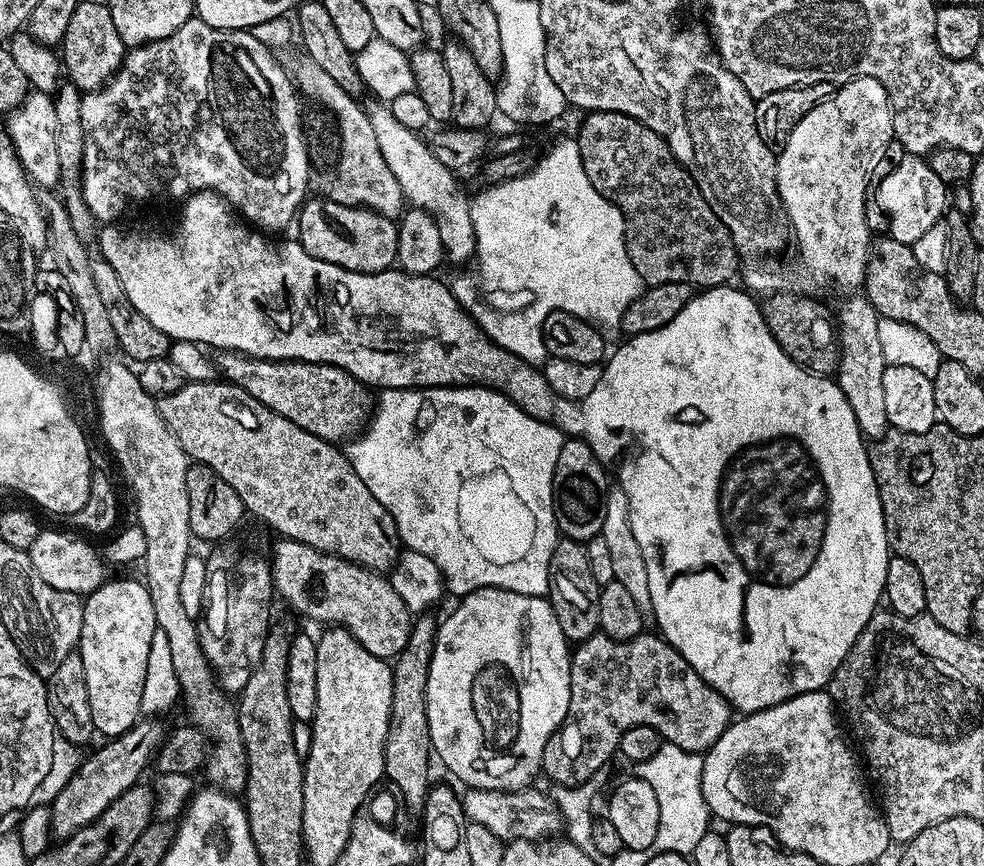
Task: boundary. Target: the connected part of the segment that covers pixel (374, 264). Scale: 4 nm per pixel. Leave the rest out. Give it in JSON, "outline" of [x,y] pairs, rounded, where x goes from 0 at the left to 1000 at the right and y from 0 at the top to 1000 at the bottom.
{"outline":[[[332,229],[317,230],[314,230],[303,246],[303,260],[305,259],[303,281],[316,296],[327,298],[327,303],[335,303],[339,307],[348,307],[352,312],[368,316],[392,314],[402,305],[404,289],[402,254],[378,245],[375,240],[352,238]]]}

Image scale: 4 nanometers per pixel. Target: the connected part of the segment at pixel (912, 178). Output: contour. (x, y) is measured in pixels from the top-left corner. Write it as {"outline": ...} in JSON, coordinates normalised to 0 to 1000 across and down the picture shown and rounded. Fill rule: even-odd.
{"outline":[[[921,178],[904,201],[889,214],[888,230],[901,249],[901,271],[927,283],[945,266],[945,261],[956,258],[965,236],[965,217],[949,201],[940,181]]]}

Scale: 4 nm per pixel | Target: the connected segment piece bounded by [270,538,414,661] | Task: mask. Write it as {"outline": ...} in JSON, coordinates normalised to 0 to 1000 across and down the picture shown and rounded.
{"outline":[[[285,621],[279,626],[282,628],[276,633],[274,650],[278,684],[284,692],[286,688],[303,710],[329,721],[325,723],[351,725],[372,751],[376,751],[378,758],[383,758],[386,762],[397,763],[407,756],[419,731],[421,711],[413,704],[413,695],[404,691],[397,669],[387,662],[377,661],[374,656],[358,651],[354,647],[304,628],[301,624]]]}

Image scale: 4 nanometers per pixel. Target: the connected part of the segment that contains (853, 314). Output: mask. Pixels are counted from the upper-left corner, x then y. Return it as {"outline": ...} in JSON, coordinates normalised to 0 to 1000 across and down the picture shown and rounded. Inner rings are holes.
{"outline":[[[878,339],[863,342],[866,343],[856,348],[854,357],[848,360],[849,368],[852,371],[854,404],[854,421],[850,424],[848,438],[853,443],[856,455],[860,455],[860,464],[864,464],[864,473],[868,473],[868,483],[874,493],[875,503],[890,510],[904,494],[900,478],[900,458],[896,452],[896,432],[900,421],[892,390],[892,372],[895,367]]]}

